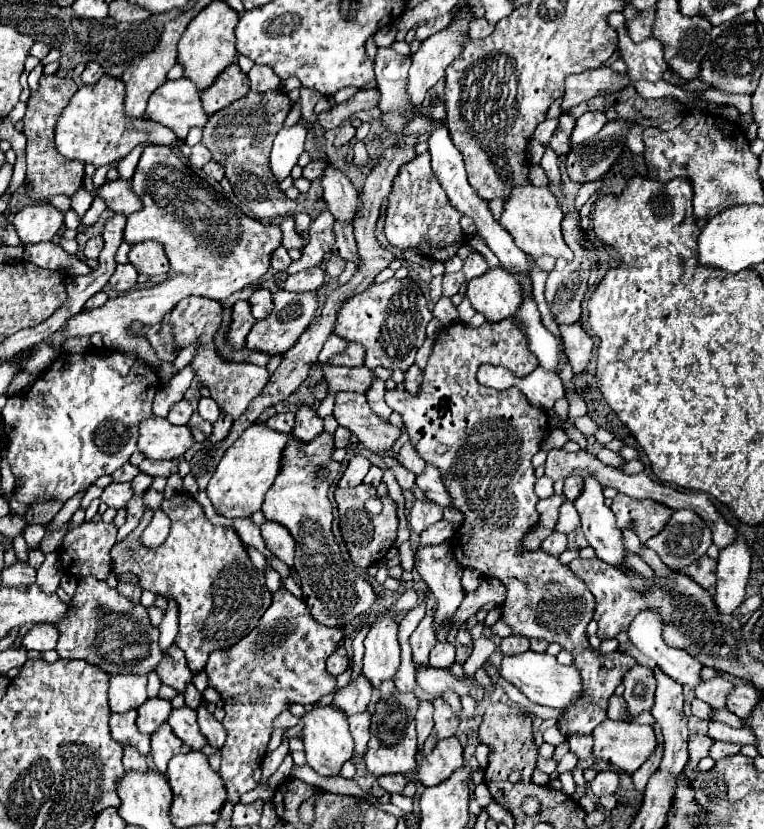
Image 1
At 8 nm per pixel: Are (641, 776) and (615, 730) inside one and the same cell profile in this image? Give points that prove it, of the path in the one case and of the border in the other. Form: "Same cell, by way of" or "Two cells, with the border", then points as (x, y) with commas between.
Two cells, with the border (631, 776), (648, 760), (658, 745), (652, 725)

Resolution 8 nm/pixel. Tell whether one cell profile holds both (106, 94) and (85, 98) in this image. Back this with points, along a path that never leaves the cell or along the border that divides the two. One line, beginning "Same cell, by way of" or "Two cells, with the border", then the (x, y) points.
Same cell, by way of (95, 98)

